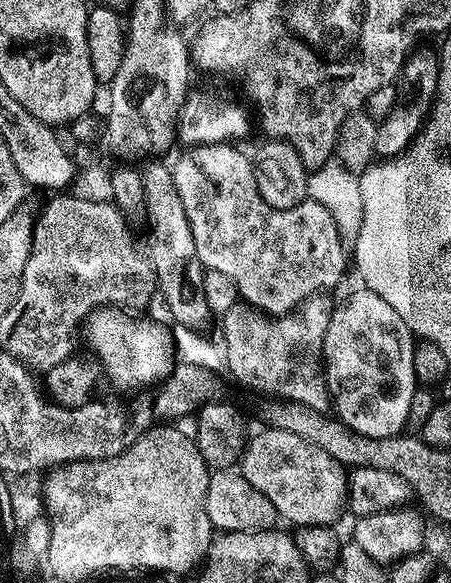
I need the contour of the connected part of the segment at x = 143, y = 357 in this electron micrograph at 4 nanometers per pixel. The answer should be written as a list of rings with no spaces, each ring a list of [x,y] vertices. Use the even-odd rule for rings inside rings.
[[[103,307],[94,310],[83,324],[83,339],[91,350],[97,351],[96,362],[99,364],[104,378],[110,379],[121,391],[137,391],[140,387],[149,387],[164,383],[167,376],[175,368],[173,337],[170,328],[156,323],[153,319],[132,319],[128,310],[119,307]]]

